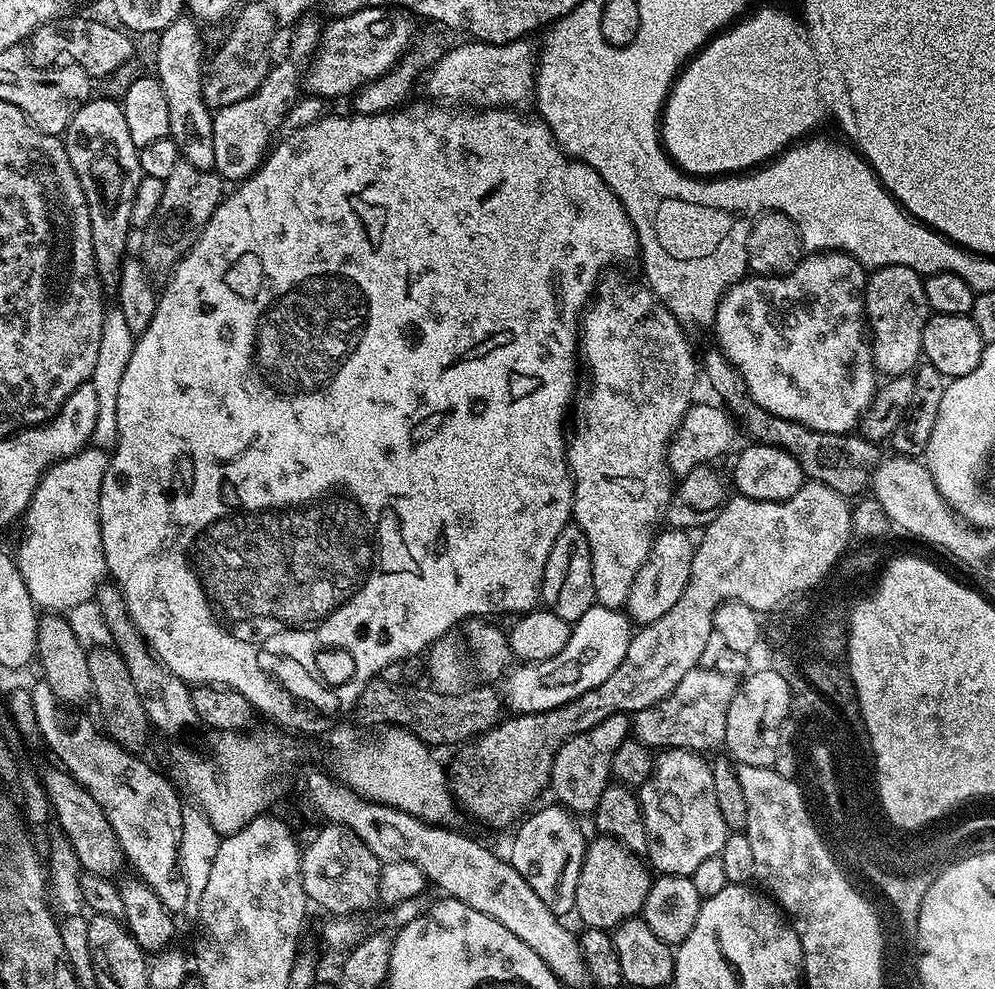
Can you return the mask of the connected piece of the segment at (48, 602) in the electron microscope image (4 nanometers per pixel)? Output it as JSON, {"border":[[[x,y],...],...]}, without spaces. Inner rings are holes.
{"border":[[[89,446],[68,460],[59,460],[41,476],[30,498],[28,509],[22,517],[24,533],[20,536],[20,549],[15,550],[14,559],[37,609],[47,610],[52,614],[67,614],[79,603],[92,600],[105,583],[107,568],[105,552],[102,550],[100,495],[109,459],[109,453],[105,449]]]}

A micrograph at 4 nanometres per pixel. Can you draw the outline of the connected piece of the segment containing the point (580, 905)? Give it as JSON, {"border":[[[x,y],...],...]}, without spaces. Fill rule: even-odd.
{"border":[[[597,835],[595,839],[589,839],[584,850],[574,912],[575,915],[580,915],[584,928],[615,930],[622,921],[643,913],[646,894],[654,876],[646,867],[645,861],[626,846],[608,836]]]}

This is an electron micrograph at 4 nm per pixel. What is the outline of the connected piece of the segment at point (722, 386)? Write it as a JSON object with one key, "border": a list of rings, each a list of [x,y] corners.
{"border":[[[719,350],[702,356],[702,376],[703,379],[704,376],[708,379],[713,394],[717,396],[713,397],[742,425],[743,435],[745,432],[749,441],[778,446],[786,450],[786,454],[794,454],[794,458],[798,458],[798,466],[802,466],[809,481],[830,486],[830,490],[838,490],[838,494],[846,498],[869,491],[872,474],[882,459],[879,443],[866,440],[859,434],[830,434],[814,430],[810,426],[802,426],[798,422],[778,418],[762,410],[762,406],[758,406],[758,402],[754,402],[754,398],[748,393],[742,374],[738,374],[736,367]]]}

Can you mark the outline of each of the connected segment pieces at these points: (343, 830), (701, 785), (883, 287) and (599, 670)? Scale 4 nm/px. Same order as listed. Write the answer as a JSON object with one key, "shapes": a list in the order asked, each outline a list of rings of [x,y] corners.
{"shapes":[[[[325,823],[323,827],[324,829],[309,844],[303,845],[300,857],[302,886],[306,890],[309,901],[315,907],[317,904],[318,907],[325,908],[332,916],[360,914],[363,908],[377,903],[380,895],[380,866],[382,861],[372,853],[370,846],[366,846],[362,842],[362,838],[358,838],[358,834],[354,834],[354,830],[350,830],[345,824]]],[[[689,748],[661,751],[638,795],[640,817],[644,819],[648,839],[646,860],[657,873],[692,877],[706,858],[719,856],[722,846],[726,846],[730,830],[718,806],[711,763],[701,753],[691,752]]],[[[886,266],[875,269],[867,277],[864,285],[864,315],[867,327],[870,329],[872,360],[876,364],[877,373],[888,378],[909,375],[921,363],[922,330],[930,315],[930,309],[926,302],[924,277],[906,266]]],[[[593,606],[572,624],[570,642],[566,642],[562,654],[554,654],[554,658],[537,664],[517,663],[517,668],[513,667],[503,677],[505,705],[516,714],[545,712],[586,694],[586,690],[594,690],[594,686],[602,686],[622,666],[633,635],[633,621],[621,609]]]]}

